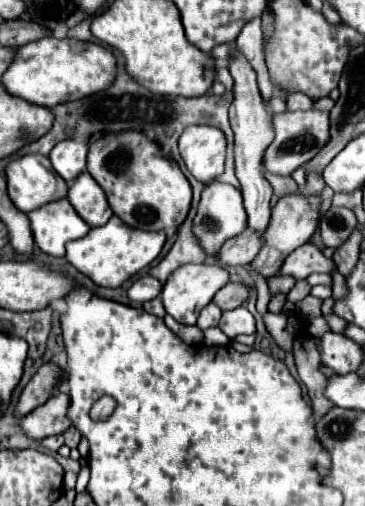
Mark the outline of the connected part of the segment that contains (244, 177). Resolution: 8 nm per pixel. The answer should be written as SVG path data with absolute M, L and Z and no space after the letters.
M233 53L231 61L229 61L229 71L235 79L235 87L233 87L233 103L229 109L229 121L231 121L231 129L235 133L235 173L237 179L241 183L241 193L243 193L243 205L247 209L247 227L263 233L267 229L267 223L271 219L271 185L267 183L267 179L263 177L263 153L267 149L267 145L273 141L273 129L271 129L271 117L265 111L265 103L263 97L257 89L257 81L255 81L255 71L249 65L249 61L241 55L241 53Z

